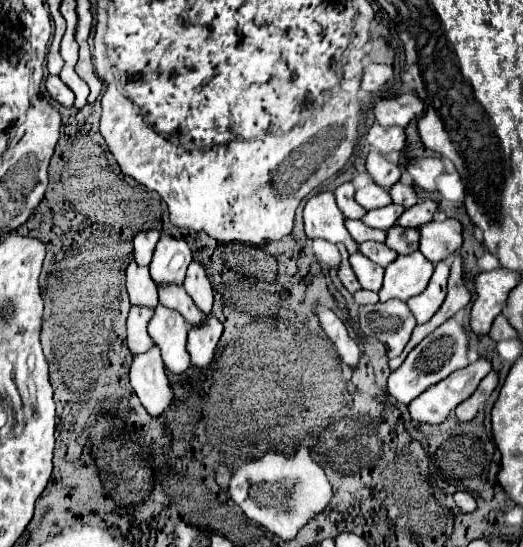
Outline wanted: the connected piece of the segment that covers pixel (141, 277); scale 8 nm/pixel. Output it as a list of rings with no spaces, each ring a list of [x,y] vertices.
[[[136,262],[128,264],[128,268],[126,268],[126,288],[128,288],[128,296],[130,296],[132,306],[156,308],[158,292],[156,292],[156,284],[150,278],[146,266],[138,266]]]

